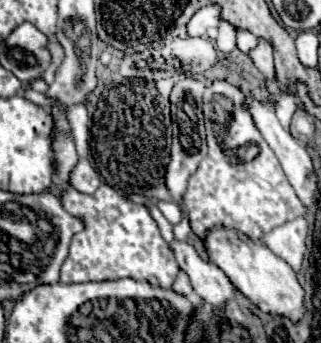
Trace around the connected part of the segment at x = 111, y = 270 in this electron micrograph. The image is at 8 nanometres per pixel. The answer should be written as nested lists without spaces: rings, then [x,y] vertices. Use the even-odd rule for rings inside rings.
[[[102,184],[92,196],[80,194],[74,188],[66,188],[62,192],[62,206],[70,214],[84,220],[86,228],[82,234],[72,238],[70,254],[60,272],[60,282],[68,284],[134,278],[150,282],[152,286],[170,288],[180,268],[146,206],[128,202],[108,184]]]

